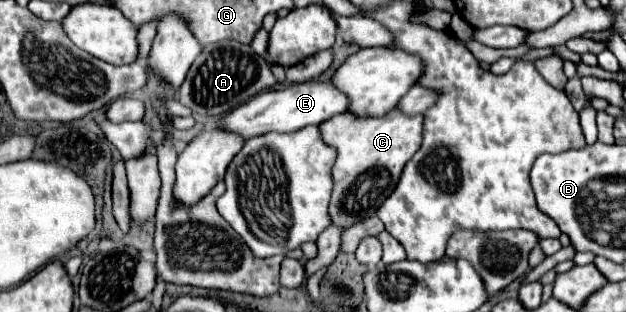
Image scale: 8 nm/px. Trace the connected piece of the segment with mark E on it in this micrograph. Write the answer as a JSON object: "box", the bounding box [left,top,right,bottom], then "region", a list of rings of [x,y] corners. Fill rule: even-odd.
{"box":[217,81,349,139],"region":[[[303,81],[291,83],[277,91],[263,91],[257,97],[249,99],[245,105],[239,105],[229,115],[225,115],[217,127],[225,127],[233,133],[241,133],[245,139],[253,135],[263,135],[269,131],[289,133],[299,131],[307,125],[321,125],[323,121],[331,119],[337,113],[345,113],[349,107],[349,99],[343,91],[339,91],[329,81]]]}

